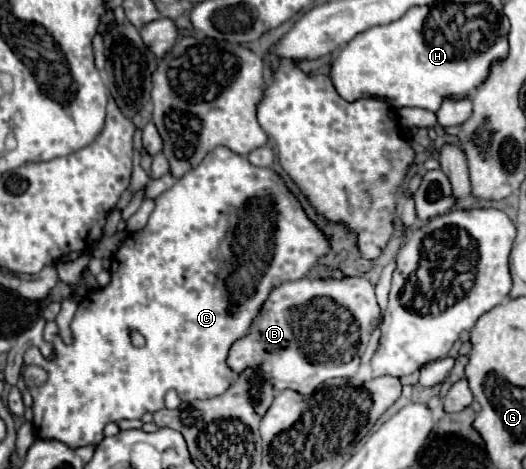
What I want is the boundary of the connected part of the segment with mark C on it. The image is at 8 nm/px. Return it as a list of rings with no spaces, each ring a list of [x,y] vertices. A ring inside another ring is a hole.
[[[215,148],[203,158],[197,168],[177,178],[169,190],[155,198],[155,210],[149,216],[147,226],[141,232],[129,234],[113,254],[111,282],[105,288],[99,288],[93,294],[85,296],[77,306],[71,322],[71,344],[65,344],[61,340],[55,322],[47,322],[43,338],[55,344],[57,358],[53,362],[47,362],[35,346],[25,352],[25,364],[41,366],[49,374],[45,384],[31,390],[35,414],[33,426],[37,430],[37,436],[43,440],[59,440],[71,448],[87,444],[97,446],[103,440],[103,428],[109,422],[141,418],[145,412],[153,414],[161,410],[163,398],[171,388],[177,390],[183,402],[197,398],[205,400],[223,394],[237,376],[227,366],[231,344],[247,336],[251,330],[251,320],[259,314],[259,308],[265,304],[273,288],[291,280],[305,278],[309,270],[329,254],[329,250],[329,238],[315,226],[313,220],[309,220],[301,208],[301,202],[287,190],[285,180],[277,172],[271,168],[253,166],[245,156],[239,156],[229,148]],[[253,196],[273,198],[275,212],[271,212],[271,200],[251,200],[251,204],[243,208],[243,204]],[[231,216],[239,216],[237,224],[231,224]],[[221,240],[225,248],[219,252]],[[129,330],[137,330],[145,336],[143,348],[135,348],[131,344]]]

